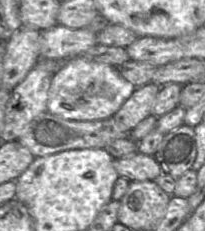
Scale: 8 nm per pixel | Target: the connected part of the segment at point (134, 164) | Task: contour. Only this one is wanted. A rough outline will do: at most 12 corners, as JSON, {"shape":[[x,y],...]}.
{"shape":[[139,152],[115,159],[118,175],[131,182],[163,173],[154,156]]}

